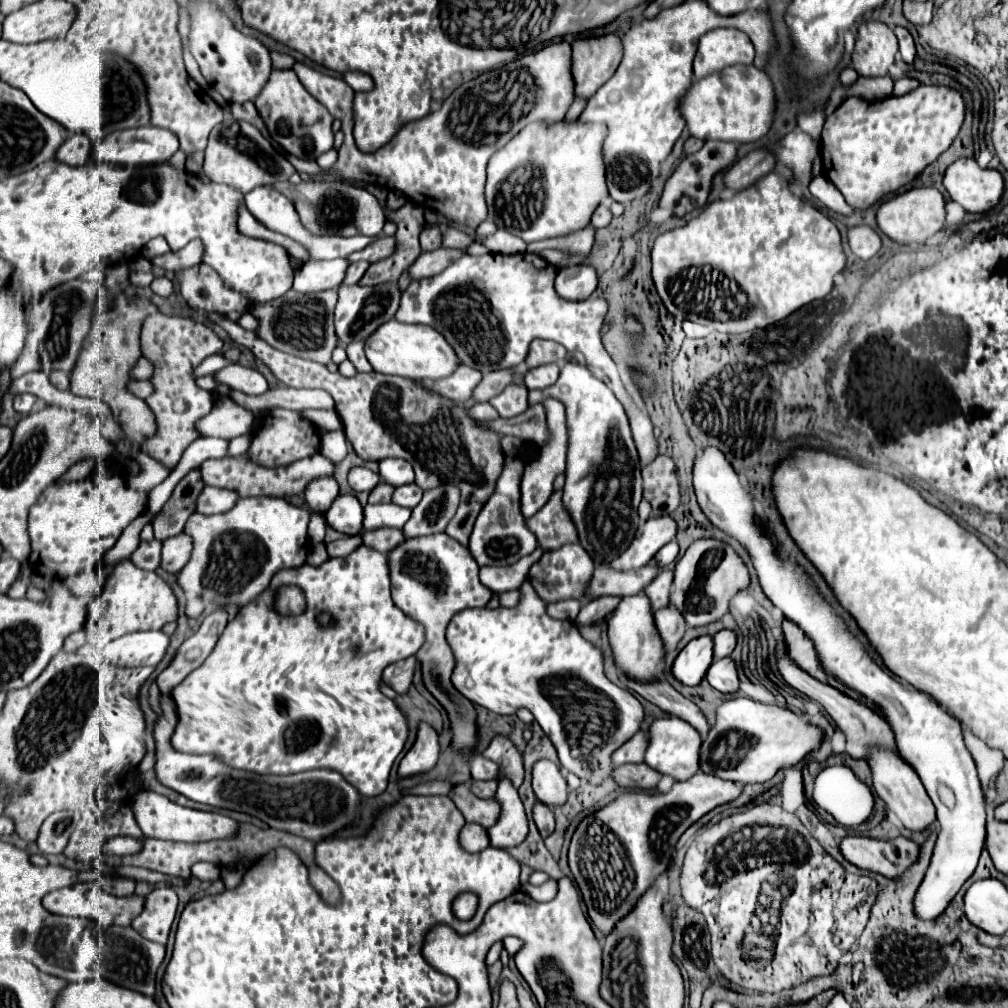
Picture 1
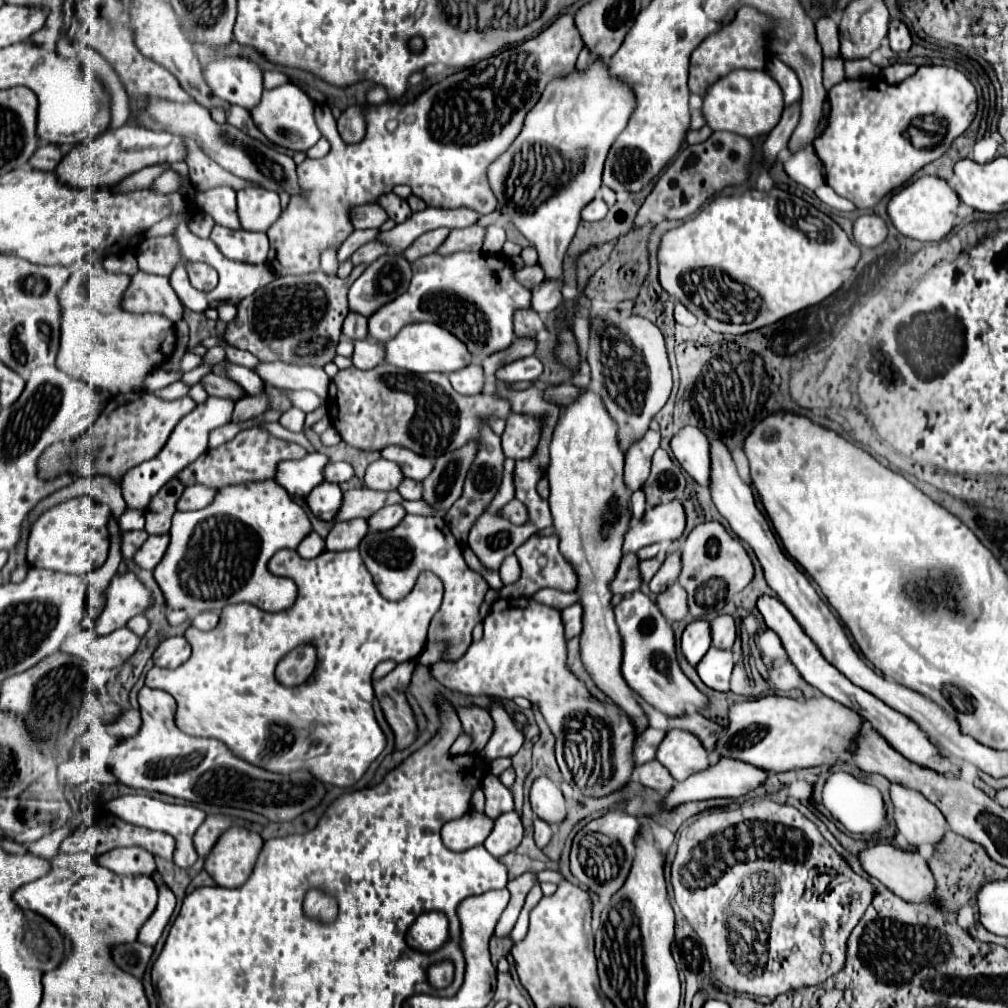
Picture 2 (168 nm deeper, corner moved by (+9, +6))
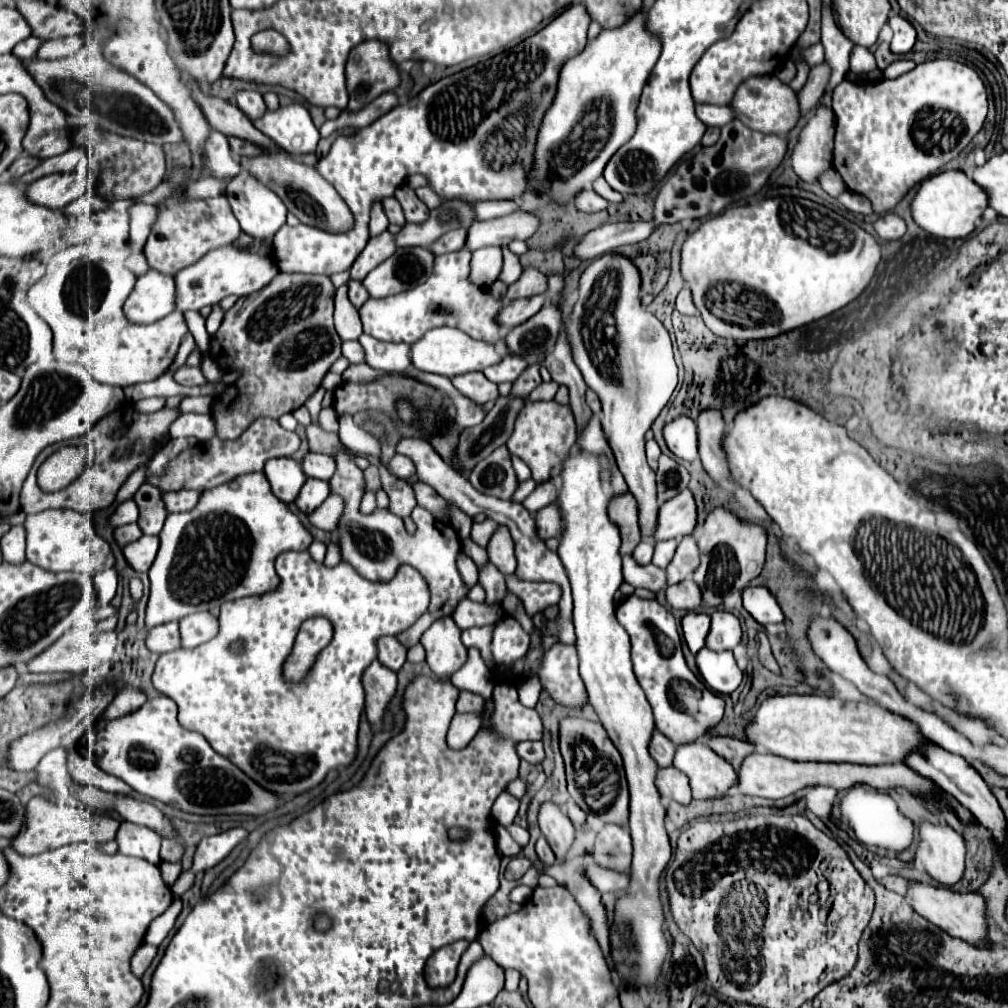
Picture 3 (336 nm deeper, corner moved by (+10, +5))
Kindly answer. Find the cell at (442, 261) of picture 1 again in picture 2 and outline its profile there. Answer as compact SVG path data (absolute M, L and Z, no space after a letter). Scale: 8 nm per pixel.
M473 224L471 228L451 230L449 238L443 242L443 246L437 252L439 254L453 254L453 252L461 252L461 250L481 252L483 240L485 240L485 226Z

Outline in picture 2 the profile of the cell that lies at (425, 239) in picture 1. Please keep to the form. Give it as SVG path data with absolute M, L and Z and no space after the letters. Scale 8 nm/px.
M437 228L437 230L431 230L431 232L419 236L419 238L403 252L405 258L407 258L409 262L415 262L417 258L435 252L435 250L445 242L445 238L449 236L449 232L451 232L451 230L447 230L447 228Z

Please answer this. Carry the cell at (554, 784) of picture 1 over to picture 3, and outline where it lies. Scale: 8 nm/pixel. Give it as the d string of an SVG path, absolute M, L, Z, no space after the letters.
M546 801L546 803L542 803L542 807L538 811L538 825L540 825L540 831L546 837L548 845L556 853L558 861L562 861L574 843L572 821L558 805L554 805L552 801Z

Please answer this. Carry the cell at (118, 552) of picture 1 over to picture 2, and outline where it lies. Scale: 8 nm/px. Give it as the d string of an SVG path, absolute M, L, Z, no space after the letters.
M207 398L205 404L199 404L191 414L187 414L179 426L175 426L175 430L171 432L171 438L167 440L167 446L163 446L163 450L159 452L159 458L151 458L135 468L131 468L121 482L121 490L123 490L123 498L127 502L129 508L141 508L145 510L149 500L157 494L157 490L171 478L177 476L185 466L189 466L193 460L197 460L205 450L207 450L207 436L209 430L215 426L223 426L227 422L231 422L231 414L233 414L233 406L235 402L231 402L229 398Z

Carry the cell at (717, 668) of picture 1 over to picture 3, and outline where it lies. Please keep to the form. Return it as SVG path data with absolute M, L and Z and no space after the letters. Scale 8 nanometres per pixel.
M706 647L698 651L696 665L704 683L716 693L732 693L742 681L742 671L732 651L712 651Z

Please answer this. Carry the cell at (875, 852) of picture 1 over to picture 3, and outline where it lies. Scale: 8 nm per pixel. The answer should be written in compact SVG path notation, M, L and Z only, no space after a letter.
M914 879L906 881L906 895L910 905L918 915L928 919L930 923L944 929L948 935L966 939L974 945L986 945L986 923L984 923L984 899L976 893L956 893L942 885L920 883Z

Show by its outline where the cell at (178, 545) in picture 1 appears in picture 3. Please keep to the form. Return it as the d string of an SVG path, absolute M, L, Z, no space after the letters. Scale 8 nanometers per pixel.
M146 535L124 547L124 557L134 571L148 571L160 545L159 535Z

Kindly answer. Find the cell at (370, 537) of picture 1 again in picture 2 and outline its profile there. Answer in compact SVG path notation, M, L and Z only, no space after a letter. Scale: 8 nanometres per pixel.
M399 504L387 506L387 508L379 510L379 512L375 512L375 514L367 520L367 522L369 522L369 530L373 530L373 532L377 532L377 530L391 530L393 526L397 526L397 524L403 520L405 514L407 514L407 512L405 512L403 506L399 506Z

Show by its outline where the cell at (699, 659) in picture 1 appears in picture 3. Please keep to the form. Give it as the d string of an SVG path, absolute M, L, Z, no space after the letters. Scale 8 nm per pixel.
M692 611L682 619L682 631L684 631L684 639L692 655L696 655L702 647L706 647L706 635L710 631L710 617L706 613Z

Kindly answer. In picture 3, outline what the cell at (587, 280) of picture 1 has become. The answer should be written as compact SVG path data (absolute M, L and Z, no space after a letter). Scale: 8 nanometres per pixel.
M534 295L530 299L518 299L510 305L506 305L502 309L502 323L504 327L516 327L524 321L528 321L532 315L536 315L542 307L544 307L544 301L546 301L546 295Z

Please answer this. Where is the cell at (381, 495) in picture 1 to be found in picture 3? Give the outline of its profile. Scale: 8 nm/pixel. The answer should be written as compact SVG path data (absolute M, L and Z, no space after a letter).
M394 455L388 463L386 469L396 477L396 479L408 479L414 475L414 463L410 463L410 459L406 459L404 455Z

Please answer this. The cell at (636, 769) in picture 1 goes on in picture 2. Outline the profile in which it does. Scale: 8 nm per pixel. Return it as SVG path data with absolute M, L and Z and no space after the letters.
M657 760L647 762L643 766L635 766L633 778L637 782L641 782L643 786L647 786L647 788L663 790L663 792L669 792L671 786L675 786L675 780L671 778L669 770L661 762L657 762Z

